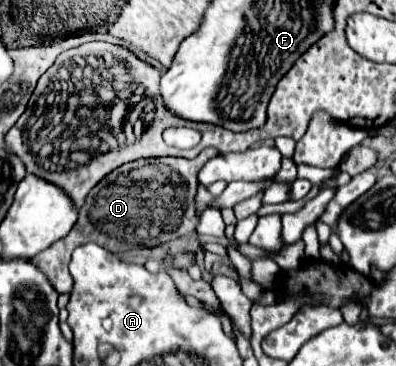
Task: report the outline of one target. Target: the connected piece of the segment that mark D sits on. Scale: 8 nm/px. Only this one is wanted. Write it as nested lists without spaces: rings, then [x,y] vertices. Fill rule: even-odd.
[[[206,148],[194,160],[148,158],[120,166],[90,190],[84,206],[80,208],[80,216],[72,234],[60,244],[52,244],[48,250],[40,252],[34,260],[36,266],[48,276],[58,292],[70,292],[74,280],[68,274],[68,262],[72,250],[84,242],[98,242],[108,252],[116,254],[134,248],[154,248],[162,242],[192,234],[198,224],[198,214],[194,210],[198,186],[196,176],[200,168],[216,154],[216,150]]]

